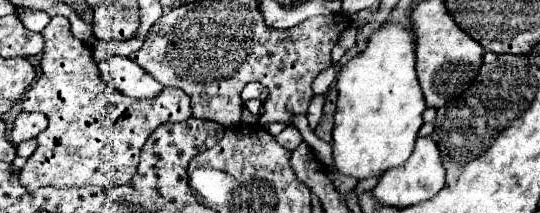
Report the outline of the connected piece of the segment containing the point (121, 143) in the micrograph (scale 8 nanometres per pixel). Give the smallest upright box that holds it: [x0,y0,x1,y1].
[21,16,191,192]

